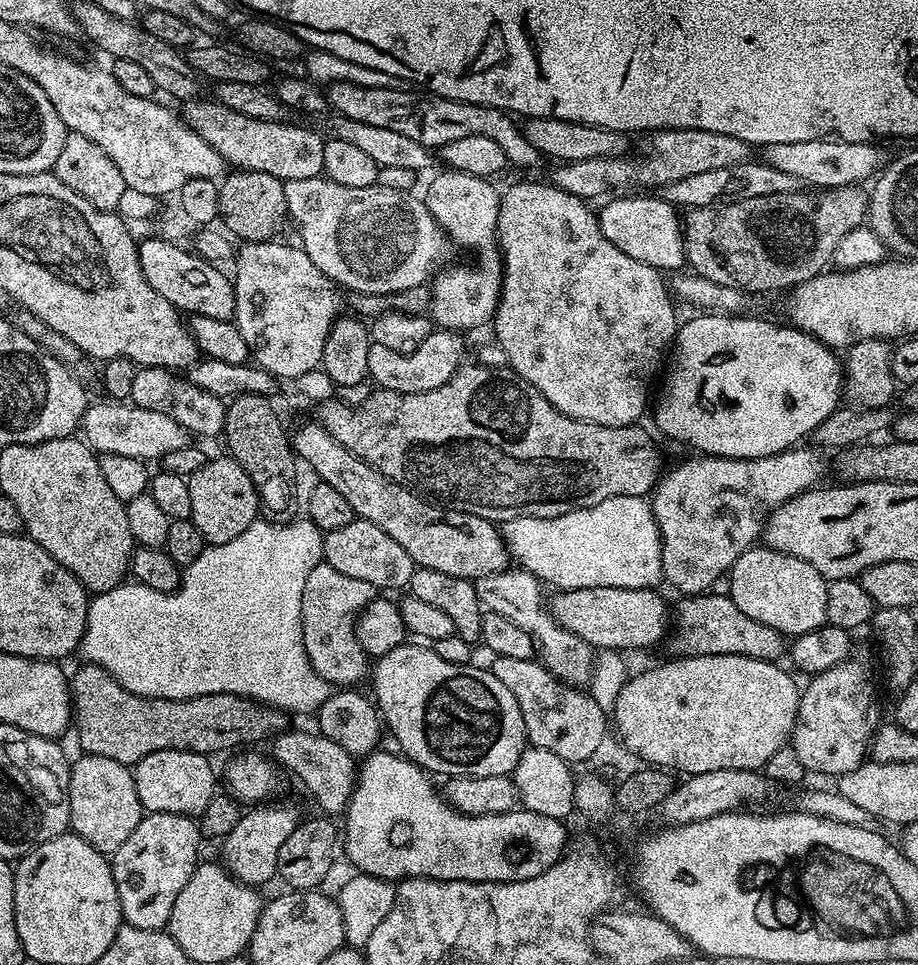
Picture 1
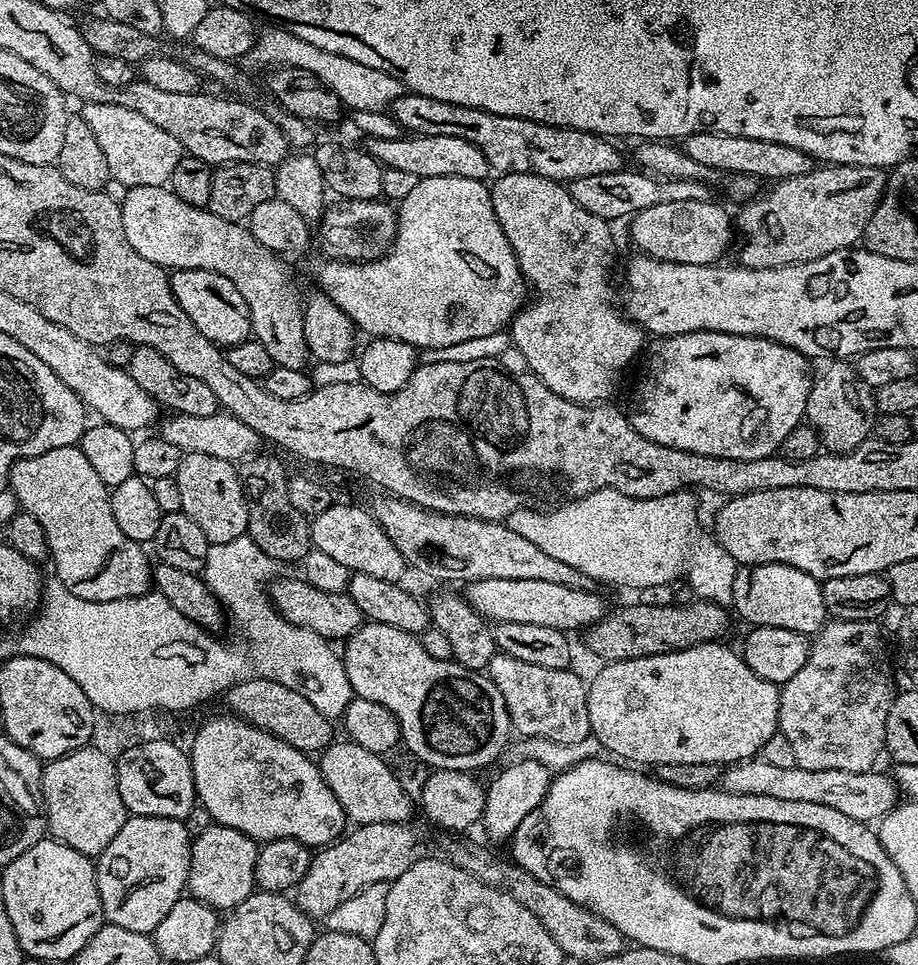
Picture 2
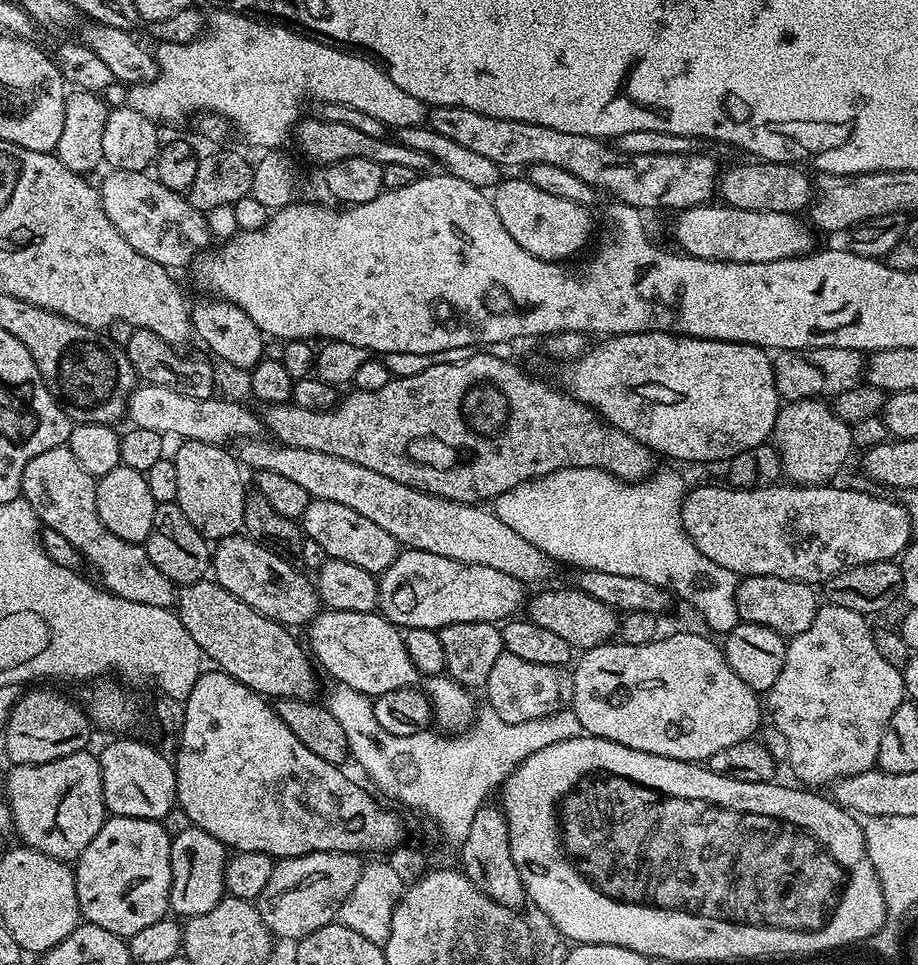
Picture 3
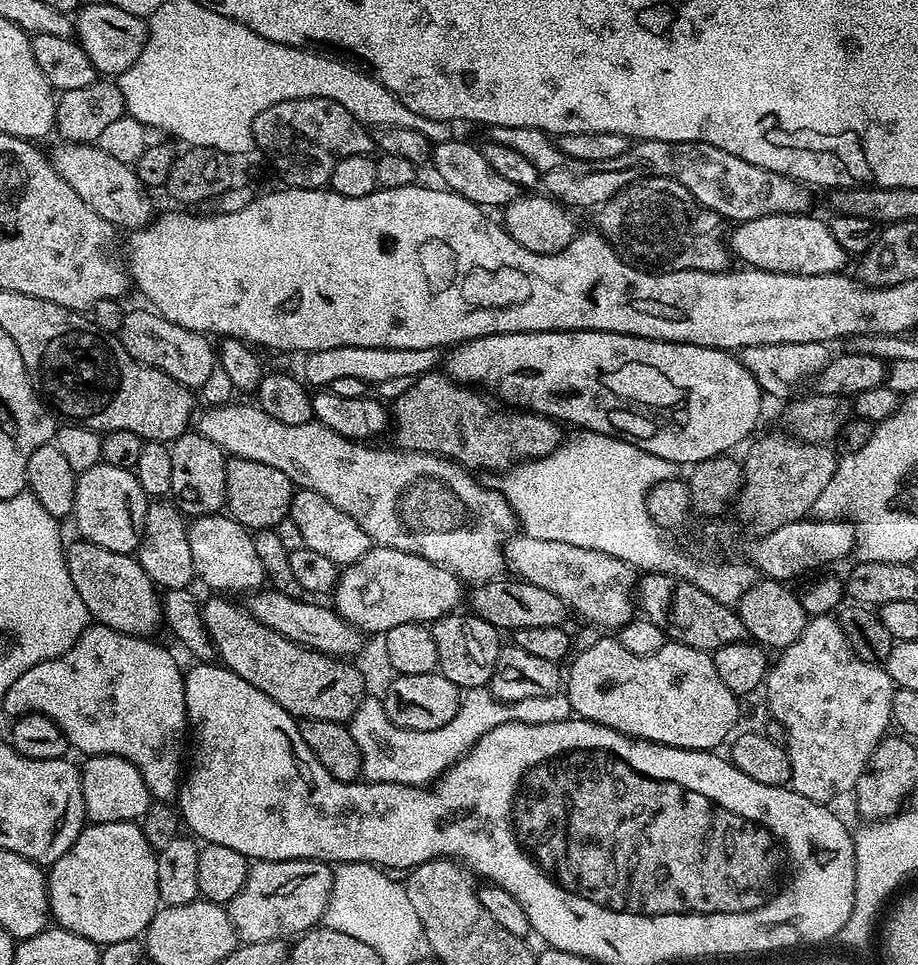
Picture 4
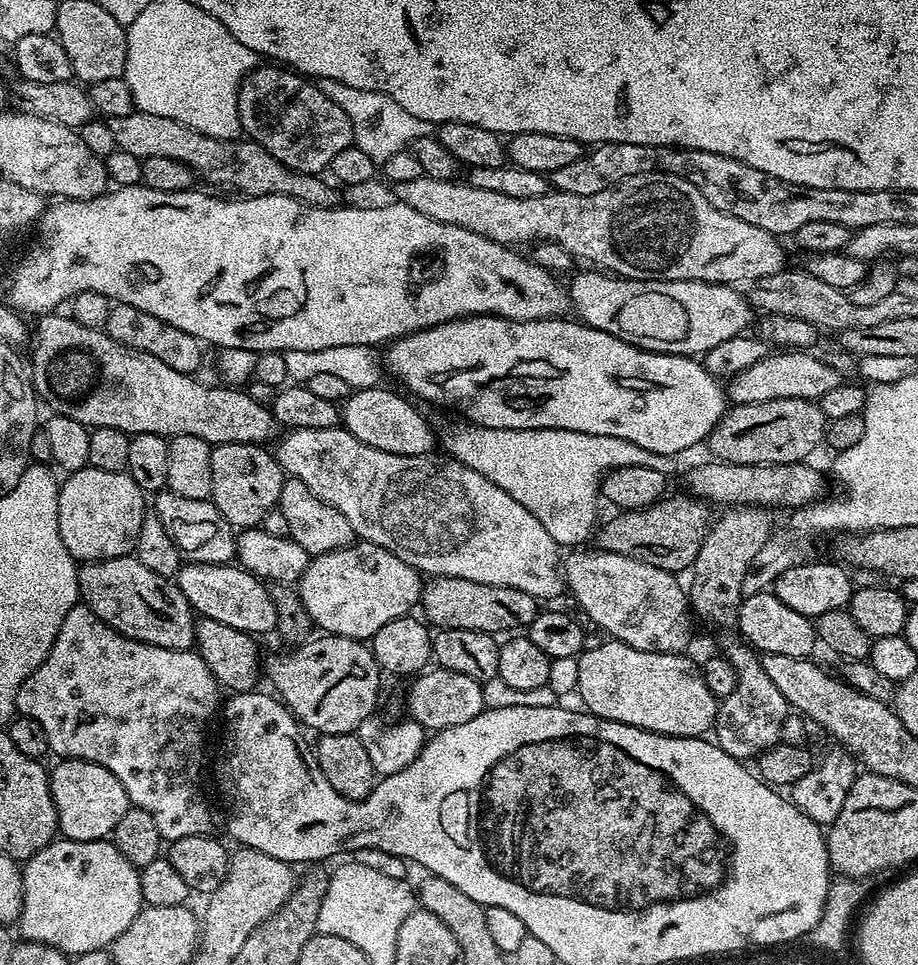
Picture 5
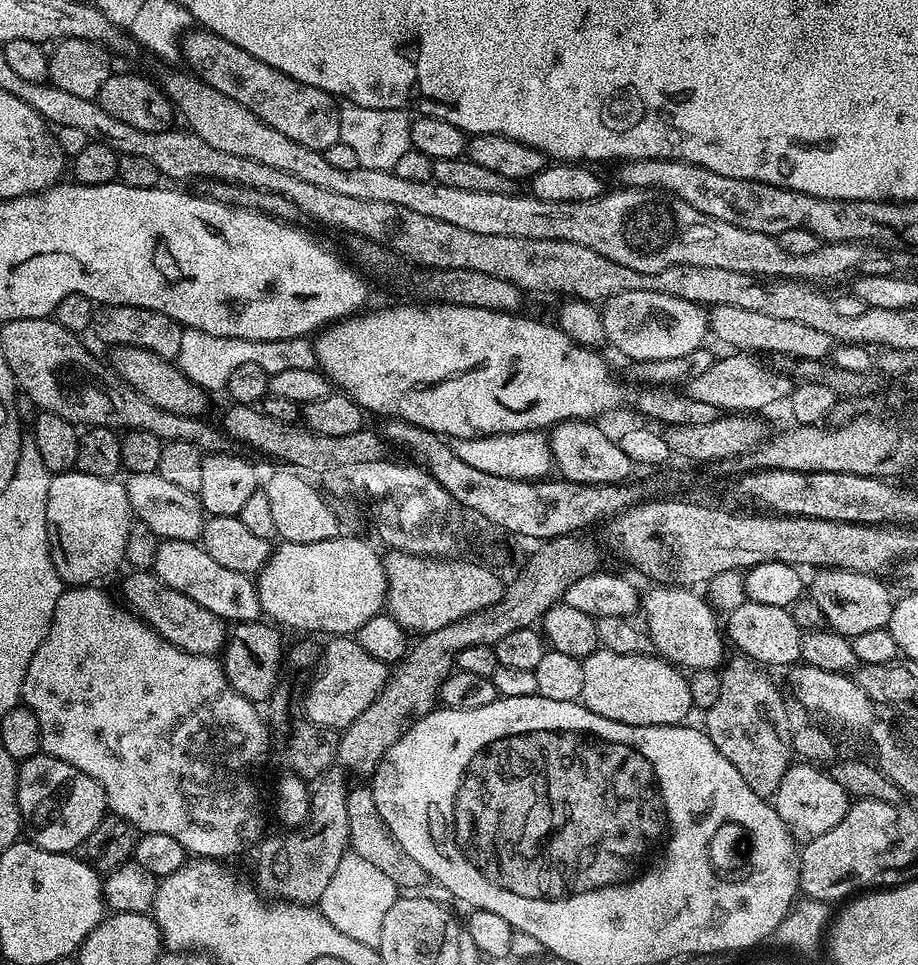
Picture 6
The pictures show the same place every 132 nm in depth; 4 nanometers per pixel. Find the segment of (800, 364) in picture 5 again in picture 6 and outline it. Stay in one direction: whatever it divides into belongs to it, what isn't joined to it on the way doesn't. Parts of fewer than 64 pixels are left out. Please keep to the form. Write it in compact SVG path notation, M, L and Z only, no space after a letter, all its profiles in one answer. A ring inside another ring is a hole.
M728 354L713 359L712 364L702 374L690 378L686 385L686 394L697 406L704 404L708 408L716 408L720 414L760 414L763 408L771 404L787 401L794 387L794 380L776 368L767 368L759 364L752 354Z

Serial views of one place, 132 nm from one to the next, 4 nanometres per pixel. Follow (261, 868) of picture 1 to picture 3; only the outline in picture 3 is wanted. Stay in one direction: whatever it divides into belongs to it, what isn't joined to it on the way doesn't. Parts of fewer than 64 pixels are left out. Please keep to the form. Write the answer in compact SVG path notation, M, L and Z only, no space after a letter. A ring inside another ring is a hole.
M189 828L172 837L172 845L170 846L170 902L169 909L177 917L191 918L193 916L201 916L209 910L214 910L214 906L218 906L218 902L224 899L226 893L224 890L224 871L228 865L229 849L224 847L222 842L218 842L218 838L214 838L214 834L206 834L206 830L201 828Z

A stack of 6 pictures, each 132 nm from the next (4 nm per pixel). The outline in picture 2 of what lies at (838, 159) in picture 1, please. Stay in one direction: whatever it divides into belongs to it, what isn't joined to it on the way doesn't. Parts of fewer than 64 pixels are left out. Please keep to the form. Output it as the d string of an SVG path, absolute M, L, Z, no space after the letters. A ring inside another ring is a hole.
M695 132L683 137L682 149L690 158L701 165L710 166L712 171L719 174L750 175L762 182L798 178L798 174L806 174L814 166L812 157L802 150L794 150L794 146L782 146L782 142L766 142L766 138L742 138L738 134Z

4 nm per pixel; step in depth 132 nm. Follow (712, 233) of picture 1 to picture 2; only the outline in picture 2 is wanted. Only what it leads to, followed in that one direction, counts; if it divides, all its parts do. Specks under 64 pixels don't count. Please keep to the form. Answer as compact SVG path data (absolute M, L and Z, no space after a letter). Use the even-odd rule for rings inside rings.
M853 164L813 166L798 178L775 181L768 193L747 201L740 216L738 212L738 232L744 235L739 263L745 268L781 268L853 247L887 186L885 169Z

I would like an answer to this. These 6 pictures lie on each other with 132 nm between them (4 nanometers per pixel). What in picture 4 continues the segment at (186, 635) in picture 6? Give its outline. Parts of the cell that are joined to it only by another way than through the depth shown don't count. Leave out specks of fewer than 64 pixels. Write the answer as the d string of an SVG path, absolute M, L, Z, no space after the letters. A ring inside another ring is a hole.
M75 539L74 543L65 545L65 562L72 583L86 605L89 617L99 624L106 625L116 632L127 636L151 637L152 631L162 624L162 596L152 579L142 570L139 559L127 552L111 552L105 547L90 543L88 540Z

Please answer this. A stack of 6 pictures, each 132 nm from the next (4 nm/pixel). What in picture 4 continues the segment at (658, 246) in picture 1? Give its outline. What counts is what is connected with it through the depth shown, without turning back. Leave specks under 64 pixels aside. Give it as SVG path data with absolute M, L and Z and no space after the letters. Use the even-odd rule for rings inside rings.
M766 214L762 218L753 220L741 220L735 225L736 228L730 232L730 252L733 257L736 256L741 261L741 265L767 272L777 272L778 274L834 274L835 272L844 272L847 269L850 253L842 250L834 238L834 234L822 219L819 220L816 214Z

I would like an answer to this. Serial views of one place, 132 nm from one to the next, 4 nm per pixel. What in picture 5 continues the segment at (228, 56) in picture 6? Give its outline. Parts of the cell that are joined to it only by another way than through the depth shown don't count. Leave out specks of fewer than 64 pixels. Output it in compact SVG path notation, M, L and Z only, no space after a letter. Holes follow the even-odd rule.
M258 66L248 73L247 78L240 83L238 114L243 135L255 144L262 145L271 156L278 158L278 162L282 162L282 166L295 172L323 173L334 154L353 147L352 127L350 118L346 118L346 110L342 110L338 102L330 102L319 83L284 66Z

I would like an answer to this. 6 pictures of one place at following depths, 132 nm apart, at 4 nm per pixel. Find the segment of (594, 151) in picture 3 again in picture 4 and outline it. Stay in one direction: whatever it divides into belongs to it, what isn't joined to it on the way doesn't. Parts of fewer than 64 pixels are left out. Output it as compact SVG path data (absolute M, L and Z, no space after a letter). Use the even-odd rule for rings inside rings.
M498 126L492 128L490 134L491 143L510 146L510 150L518 150L518 154L530 158L534 166L540 171L540 178L545 188L553 197L569 209L589 208L595 210L608 200L614 199L623 188L628 187L634 180L646 176L671 176L704 208L716 212L725 221L739 222L741 220L753 220L762 218L766 214L798 214L799 216L811 213L812 192L809 185L792 180L789 176L783 176L777 172L767 172L762 166L754 166L734 154L726 154L726 150L718 150L718 146L710 146L702 142L662 142L661 140L642 140L631 145L626 154L614 158L610 162L582 162L582 158L574 158L568 152L562 151L559 143L549 133L531 128L530 126Z

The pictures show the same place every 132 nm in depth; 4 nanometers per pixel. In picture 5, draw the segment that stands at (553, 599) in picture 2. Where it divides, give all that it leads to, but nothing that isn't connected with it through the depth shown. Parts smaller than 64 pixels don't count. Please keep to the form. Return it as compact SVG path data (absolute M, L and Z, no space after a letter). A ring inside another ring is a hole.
M353 542L347 548L309 559L308 569L298 582L298 591L302 606L306 606L306 614L310 614L313 625L321 633L368 642L374 634L378 634L378 630L382 630L382 626L386 626L386 622L409 615L413 611L412 607L415 609L419 605L422 576L409 564L402 562L402 558L390 554L390 550L382 546Z

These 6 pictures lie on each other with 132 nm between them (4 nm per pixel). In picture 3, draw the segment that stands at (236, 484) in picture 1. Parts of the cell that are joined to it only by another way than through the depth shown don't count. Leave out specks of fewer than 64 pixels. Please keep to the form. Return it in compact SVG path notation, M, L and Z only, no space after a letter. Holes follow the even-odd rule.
M186 440L179 445L181 448L171 457L174 462L174 470L178 470L178 494L176 504L190 518L190 526L203 534L205 540L209 542L219 542L228 536L241 535L244 527L244 498L246 487L244 488L244 476L242 465L235 455L232 456L227 451L227 447L210 442L198 442L197 440Z

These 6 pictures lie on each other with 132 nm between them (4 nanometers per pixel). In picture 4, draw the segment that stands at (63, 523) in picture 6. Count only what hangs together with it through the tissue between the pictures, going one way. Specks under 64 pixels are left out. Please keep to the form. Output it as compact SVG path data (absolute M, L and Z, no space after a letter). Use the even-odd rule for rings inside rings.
M103 462L76 477L71 523L76 523L79 539L105 547L111 552L135 553L140 546L150 497L138 486L135 471Z

